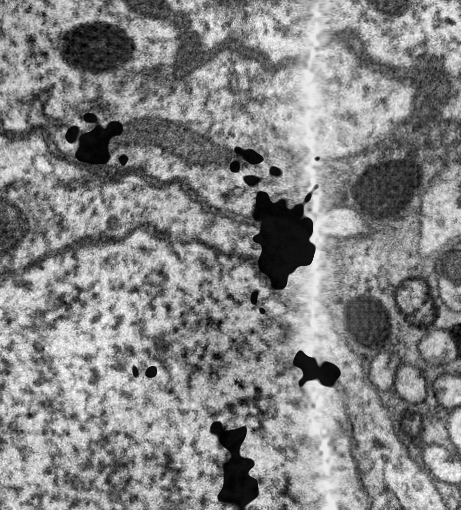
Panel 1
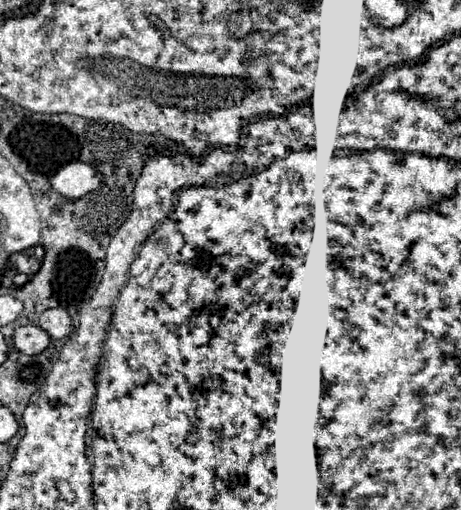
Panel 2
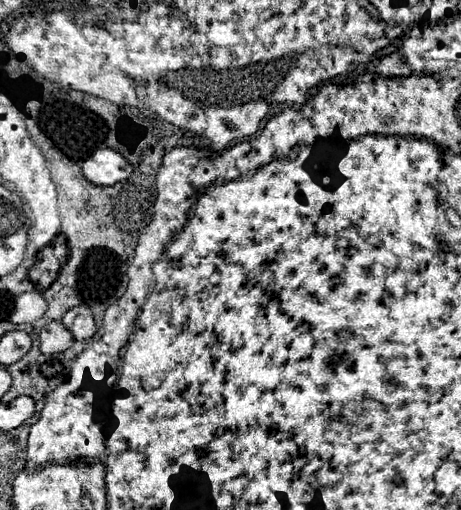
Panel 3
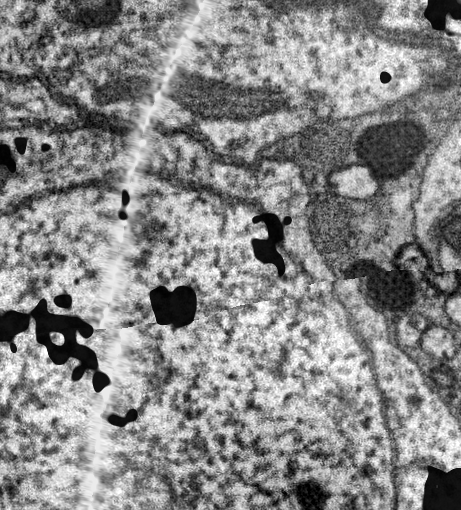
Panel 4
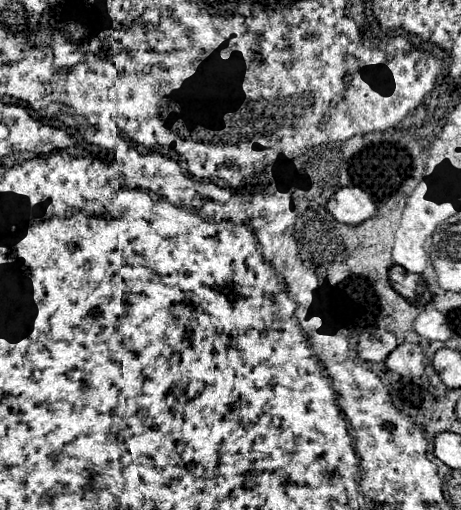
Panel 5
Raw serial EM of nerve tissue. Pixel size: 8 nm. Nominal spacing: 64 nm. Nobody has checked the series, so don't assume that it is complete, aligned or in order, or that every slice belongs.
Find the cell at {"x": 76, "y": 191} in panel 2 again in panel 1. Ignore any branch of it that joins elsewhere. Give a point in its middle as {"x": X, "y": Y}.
{"x": 346, "y": 222}

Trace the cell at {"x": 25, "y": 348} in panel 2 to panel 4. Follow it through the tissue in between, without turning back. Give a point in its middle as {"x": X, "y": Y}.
{"x": 439, "y": 342}

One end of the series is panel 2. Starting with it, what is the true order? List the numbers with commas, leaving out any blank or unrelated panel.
2, 5, 3, 4, 1

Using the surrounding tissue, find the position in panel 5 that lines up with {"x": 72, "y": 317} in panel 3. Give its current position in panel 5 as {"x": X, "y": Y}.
{"x": 381, "y": 340}

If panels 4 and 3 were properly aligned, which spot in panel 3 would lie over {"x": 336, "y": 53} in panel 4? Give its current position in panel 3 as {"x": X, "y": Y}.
{"x": 131, "y": 37}

